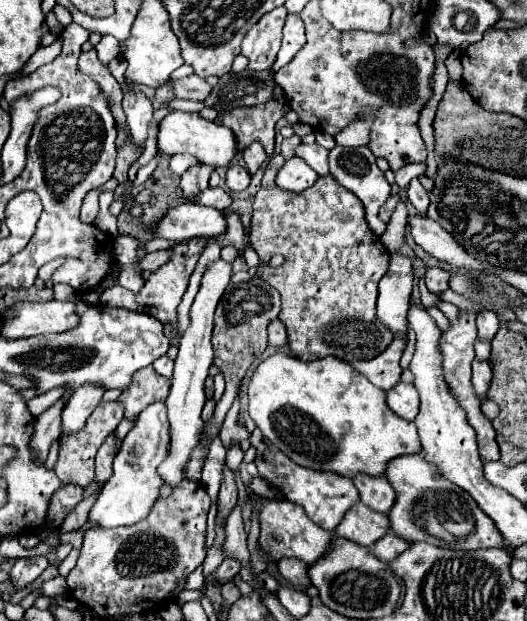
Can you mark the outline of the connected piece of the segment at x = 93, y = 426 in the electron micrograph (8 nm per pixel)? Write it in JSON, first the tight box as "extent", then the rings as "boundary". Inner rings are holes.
{"extent":[55,401,123,487],"boundary":[[[115,401],[111,403],[99,403],[95,407],[95,411],[91,413],[91,417],[87,419],[85,427],[75,433],[75,435],[69,435],[65,437],[65,441],[61,443],[59,447],[59,459],[55,463],[55,471],[57,471],[57,477],[63,481],[63,483],[73,483],[73,485],[79,485],[79,487],[85,487],[93,481],[95,477],[95,453],[99,449],[99,445],[105,441],[105,437],[109,437],[109,433],[115,431],[115,427],[121,423],[123,419],[123,407]]]}

